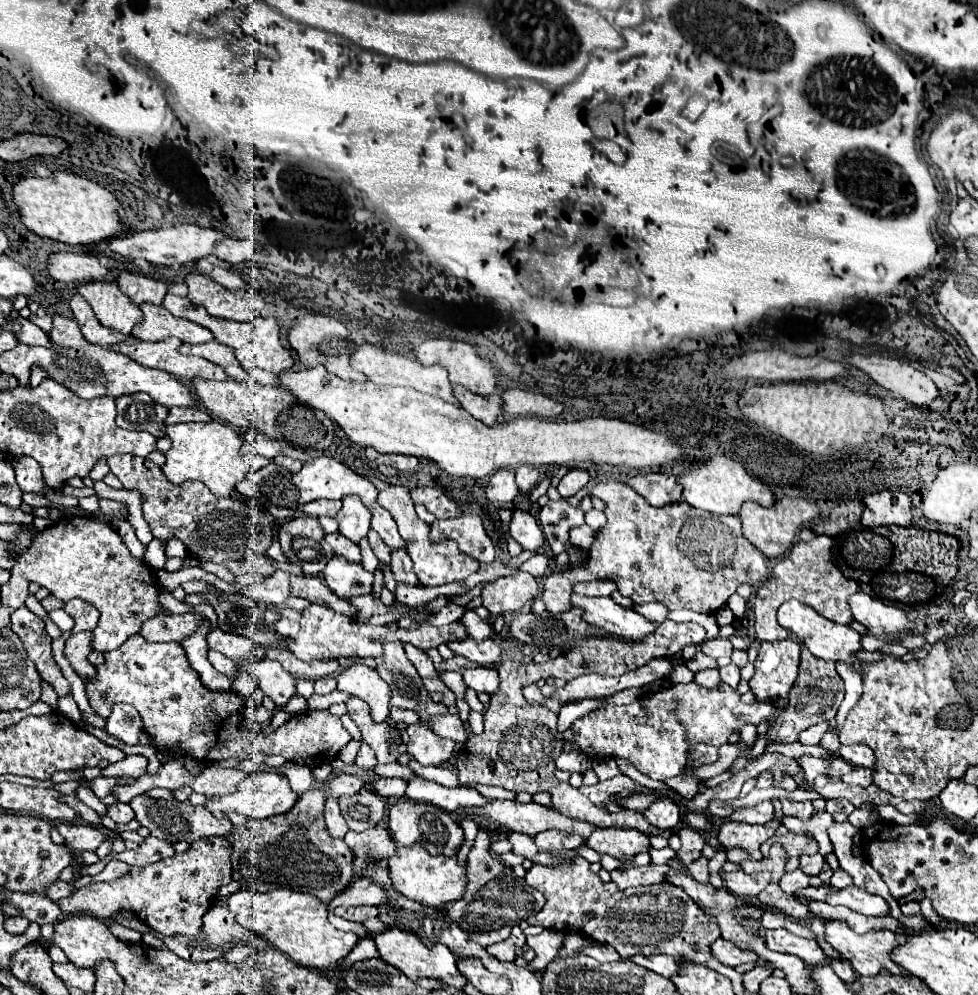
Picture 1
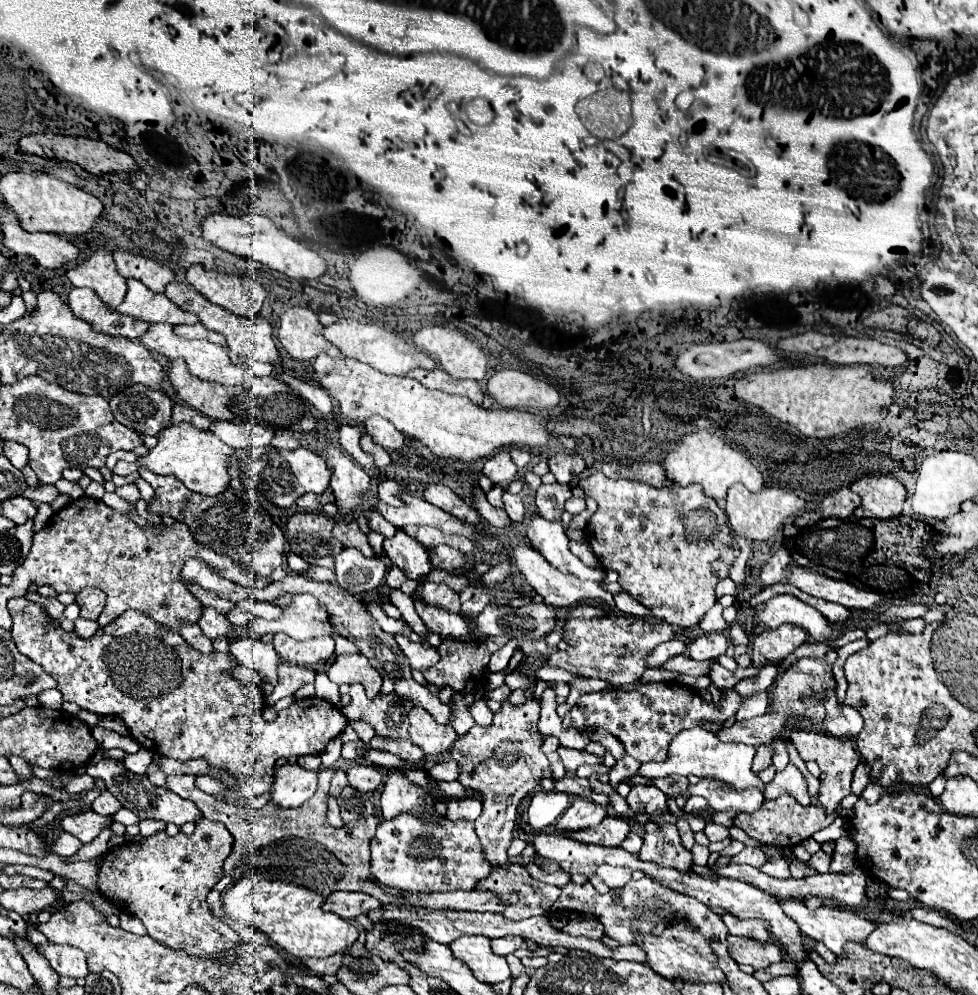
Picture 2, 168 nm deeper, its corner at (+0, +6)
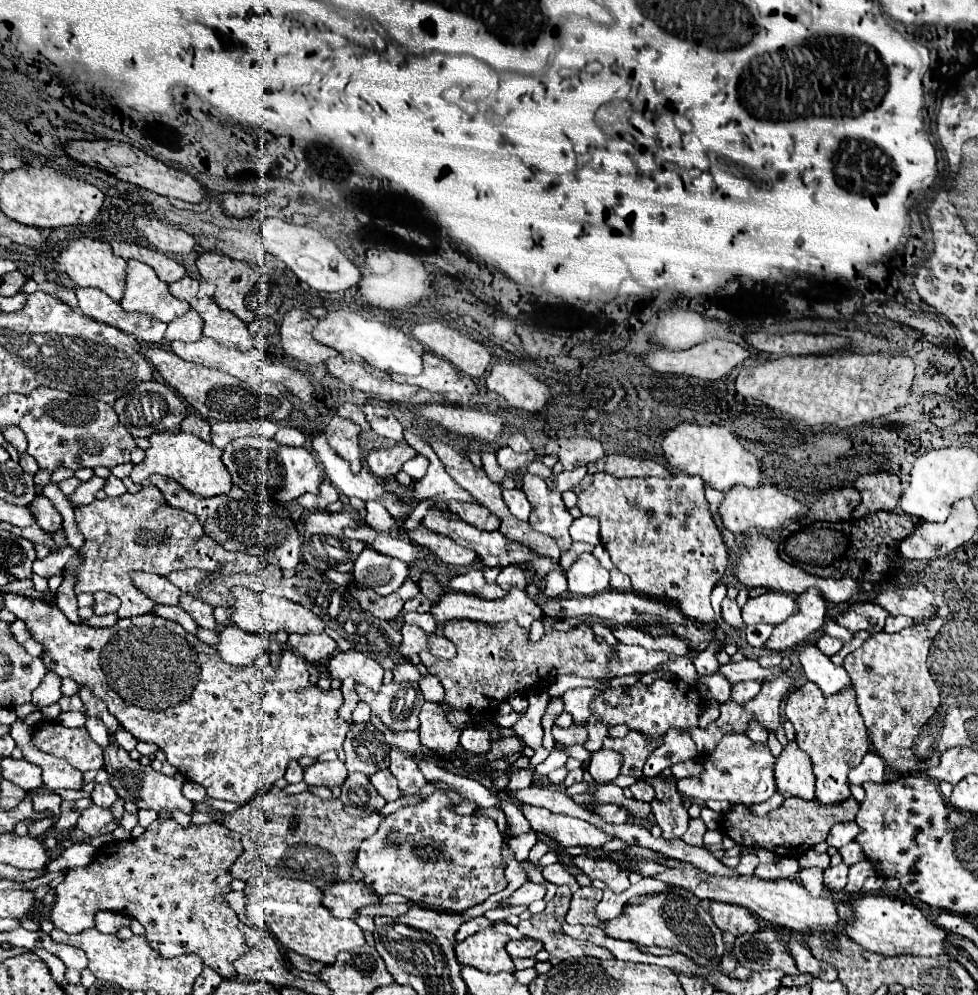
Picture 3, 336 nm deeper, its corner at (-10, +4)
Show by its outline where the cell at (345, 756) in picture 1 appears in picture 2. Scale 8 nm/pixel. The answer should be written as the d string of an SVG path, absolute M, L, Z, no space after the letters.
M331 768L320 769L320 782L316 794L306 800L300 808L276 808L268 804L264 808L234 806L224 804L222 800L198 790L194 786L194 776L166 776L166 784L178 796L192 800L200 814L208 820L222 822L228 832L234 836L232 854L224 862L224 874L240 880L244 876L256 874L266 880L284 880L294 882L302 888L314 890L322 896L328 896L336 890L360 890L378 898L384 904L394 902L392 894L386 894L380 884L370 882L370 860L368 860L368 840L374 836L376 826L382 822L378 816L366 816L354 822L348 822L348 830L336 830L328 824L326 812L326 794L330 780L334 776Z

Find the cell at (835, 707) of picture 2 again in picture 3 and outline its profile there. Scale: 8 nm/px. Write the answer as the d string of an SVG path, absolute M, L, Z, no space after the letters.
M812 644L804 646L804 650L800 652L800 662L802 662L802 668L804 668L808 680L814 682L826 698L852 688L846 668L834 666L830 662L830 658L824 656L816 646L812 646Z

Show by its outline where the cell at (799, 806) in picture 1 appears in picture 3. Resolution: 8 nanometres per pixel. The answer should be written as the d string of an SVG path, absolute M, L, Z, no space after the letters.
M790 742L776 760L776 790L784 798L798 796L804 800L814 800L812 762L796 742Z

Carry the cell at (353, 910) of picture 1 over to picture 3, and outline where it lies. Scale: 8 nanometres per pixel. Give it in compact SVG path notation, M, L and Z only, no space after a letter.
M356 880L338 882L324 890L324 906L336 918L354 920L358 910L370 904L380 904L380 896L376 896L372 890L366 890L366 886Z

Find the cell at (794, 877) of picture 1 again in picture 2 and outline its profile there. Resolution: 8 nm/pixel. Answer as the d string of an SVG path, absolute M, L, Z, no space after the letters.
M770 860L764 866L760 866L760 872L768 874L768 876L774 876L774 878L788 878L790 876L786 860Z

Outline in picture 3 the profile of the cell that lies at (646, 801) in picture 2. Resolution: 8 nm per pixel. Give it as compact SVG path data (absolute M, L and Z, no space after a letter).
M638 780L634 786L630 786L630 790L632 790L632 796L636 800L642 800L642 802L652 802L654 794L656 794L654 788L648 782L644 782L644 780Z

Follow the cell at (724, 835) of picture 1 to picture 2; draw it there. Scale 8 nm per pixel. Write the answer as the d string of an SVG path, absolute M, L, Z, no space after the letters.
M778 796L776 800L768 800L760 806L758 812L752 814L740 814L734 820L734 826L742 828L750 838L758 840L760 844L768 844L768 846L776 846L776 848L794 848L800 842L808 840L814 832L830 826L836 818L840 816L840 806L836 812L828 814L822 806L818 804L810 804L810 806L802 806L798 804L792 796Z

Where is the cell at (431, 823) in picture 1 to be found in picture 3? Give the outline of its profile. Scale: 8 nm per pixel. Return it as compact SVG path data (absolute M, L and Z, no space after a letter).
M392 748L390 752L390 772L396 776L402 796L418 796L420 788L428 784L418 768L418 762L398 748Z

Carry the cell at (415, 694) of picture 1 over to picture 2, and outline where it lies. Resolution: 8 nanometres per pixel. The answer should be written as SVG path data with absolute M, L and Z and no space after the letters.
M288 572L282 580L278 582L272 582L268 588L264 590L256 590L252 588L252 594L254 598L260 598L260 600L268 600L268 602L274 602L276 598L284 596L284 594L314 594L320 604L326 606L326 612L334 624L334 628L338 630L340 636L348 638L350 642L356 644L356 648L370 660L370 664L374 668L384 668L382 674L402 674L404 678L412 678L410 664L408 664L408 658L400 652L396 640L394 640L394 634L388 634L384 632L378 622L370 616L370 612L364 608L366 604L356 600L350 592L344 592L344 588L340 588L338 584L326 584L326 582L318 582L318 580L312 580L312 578L306 578L302 574L294 574L294 572Z

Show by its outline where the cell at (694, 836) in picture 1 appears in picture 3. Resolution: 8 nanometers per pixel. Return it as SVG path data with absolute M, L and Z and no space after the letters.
M692 818L686 834L682 836L682 840L688 842L688 844L694 844L694 846L704 846L704 842L702 842L704 832L706 832L706 824L700 818Z

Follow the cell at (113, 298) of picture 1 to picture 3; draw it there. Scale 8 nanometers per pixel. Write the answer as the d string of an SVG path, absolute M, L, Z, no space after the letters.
M82 238L76 242L66 244L66 248L60 252L58 262L64 266L66 274L74 280L76 286L94 286L106 292L112 300L120 302L122 294L126 290L126 260L114 256L112 246L100 240L92 238Z

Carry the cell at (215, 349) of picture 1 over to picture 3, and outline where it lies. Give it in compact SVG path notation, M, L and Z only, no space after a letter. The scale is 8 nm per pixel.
M190 310L190 314L184 314L178 320L168 324L166 340L196 342L202 338L202 328L204 328L204 320L198 316L198 312Z

